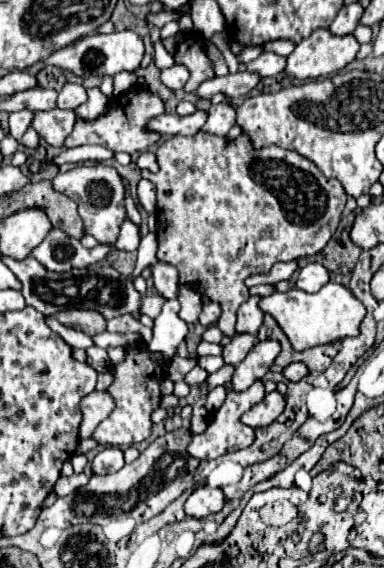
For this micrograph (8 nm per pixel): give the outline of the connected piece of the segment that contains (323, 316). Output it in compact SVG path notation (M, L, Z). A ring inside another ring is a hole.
M328 282L318 292L308 294L298 288L290 288L288 292L272 294L260 300L262 312L274 316L274 320L280 324L284 334L288 336L294 350L306 350L320 344L330 344L348 336L358 334L358 326L366 314L364 304L342 284Z

